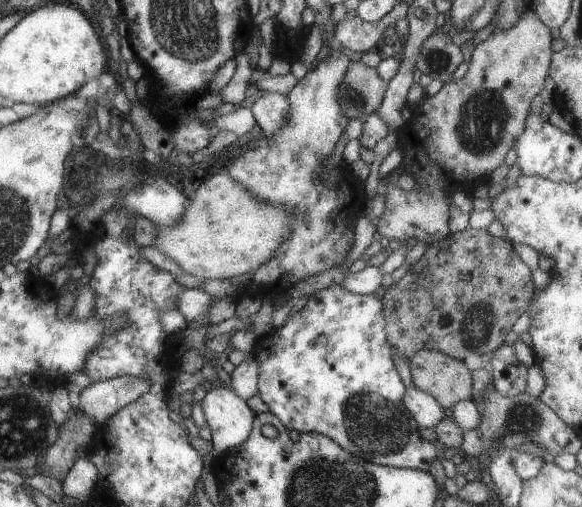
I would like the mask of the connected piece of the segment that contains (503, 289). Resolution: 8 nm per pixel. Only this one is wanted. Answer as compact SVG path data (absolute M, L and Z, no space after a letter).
M470 227L450 232L429 244L422 256L402 277L394 280L382 297L387 341L405 357L420 348L442 352L457 360L463 360L469 353L489 354L504 343L512 324L529 305L535 291L530 274L531 269L518 257L510 241Z

